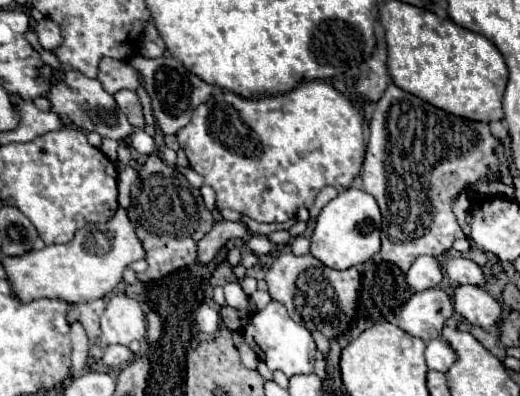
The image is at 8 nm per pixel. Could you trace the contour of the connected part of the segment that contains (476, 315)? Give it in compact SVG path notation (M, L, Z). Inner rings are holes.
M457 286L453 302L455 310L469 324L499 330L499 324L503 320L503 308L491 294L487 294L479 286Z

